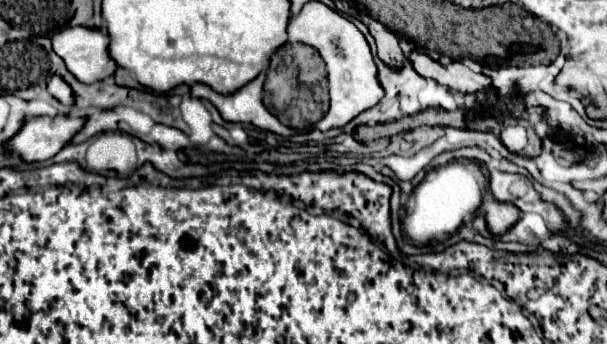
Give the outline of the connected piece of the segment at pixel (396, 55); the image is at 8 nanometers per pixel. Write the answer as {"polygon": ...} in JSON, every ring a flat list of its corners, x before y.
{"polygon":[[370,22,368,30,370,30,370,34,376,40,378,58,384,60,384,64,392,64,392,68,400,68,400,64,404,64,404,54,402,54,400,42,394,36,394,32,388,32,378,22]]}

